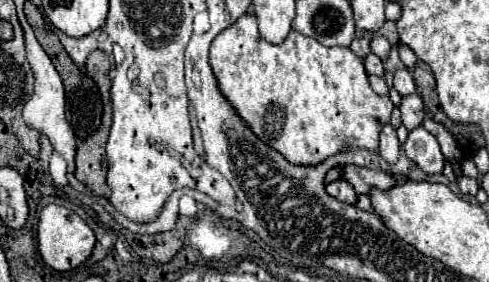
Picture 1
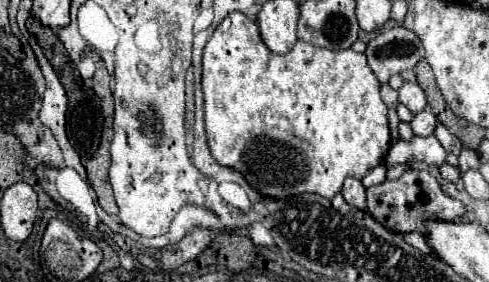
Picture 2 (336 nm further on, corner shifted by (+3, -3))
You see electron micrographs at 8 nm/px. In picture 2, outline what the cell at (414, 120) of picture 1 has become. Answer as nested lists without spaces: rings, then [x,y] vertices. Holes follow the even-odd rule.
[[[427,106],[427,108],[421,110],[419,114],[415,114],[409,124],[411,124],[415,136],[431,136],[433,130],[435,130],[435,126],[437,126],[437,118],[433,116],[431,108]]]

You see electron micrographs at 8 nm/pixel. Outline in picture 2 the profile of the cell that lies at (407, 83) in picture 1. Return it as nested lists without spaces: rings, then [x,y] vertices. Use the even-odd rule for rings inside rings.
[[[403,82],[403,86],[399,88],[399,102],[405,104],[413,114],[421,112],[427,106],[425,92],[415,82]]]

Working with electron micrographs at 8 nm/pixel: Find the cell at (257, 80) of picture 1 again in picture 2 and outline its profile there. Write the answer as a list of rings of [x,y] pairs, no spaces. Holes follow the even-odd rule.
[[[231,12],[217,26],[211,40],[205,44],[201,86],[203,86],[203,94],[205,94],[207,142],[209,142],[213,158],[221,166],[231,166],[231,168],[239,170],[247,178],[247,182],[265,196],[287,198],[287,196],[297,196],[297,194],[303,194],[303,192],[315,192],[315,194],[321,194],[325,198],[333,198],[337,192],[341,192],[343,180],[347,176],[353,176],[353,178],[361,180],[371,168],[385,162],[385,156],[387,156],[387,150],[389,150],[389,140],[391,140],[389,126],[387,126],[387,106],[383,104],[383,100],[379,96],[379,80],[375,78],[373,70],[369,68],[369,64],[365,60],[365,54],[357,54],[351,48],[349,50],[329,50],[329,48],[317,48],[317,46],[311,46],[303,40],[297,40],[297,44],[291,48],[291,52],[279,56],[279,54],[273,54],[263,44],[261,36],[259,36],[259,28],[257,28],[253,18],[247,18],[241,12]]]

